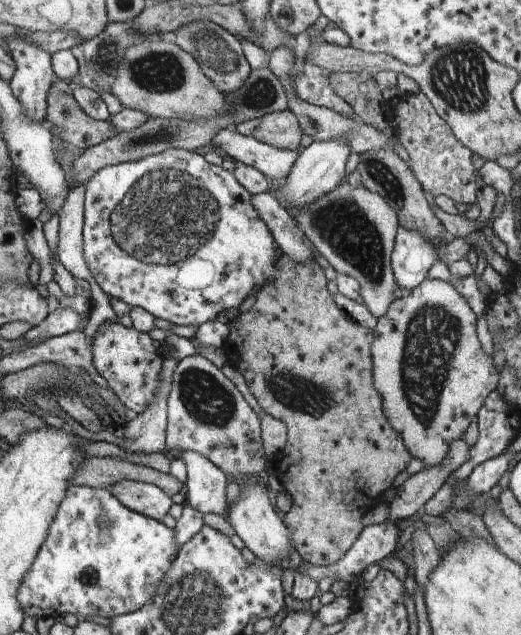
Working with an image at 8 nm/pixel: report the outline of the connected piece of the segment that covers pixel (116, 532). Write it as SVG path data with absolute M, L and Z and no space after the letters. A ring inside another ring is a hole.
M71 485L50 526L46 544L22 582L18 598L26 616L33 618L71 612L112 619L141 610L151 602L181 550L173 528L129 510L113 492ZM105 516L109 524L101 528L99 518Z

